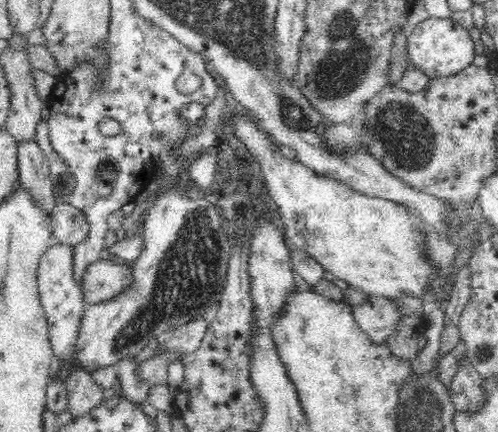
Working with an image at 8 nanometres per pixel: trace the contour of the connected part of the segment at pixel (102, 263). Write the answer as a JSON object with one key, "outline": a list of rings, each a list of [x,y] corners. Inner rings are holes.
{"outline":[[[105,255],[98,261],[90,263],[90,266],[86,267],[86,272],[83,274],[81,280],[81,291],[83,293],[84,302],[94,305],[110,300],[114,296],[120,296],[126,287],[131,287],[131,267],[122,265],[120,261],[110,261]]]}

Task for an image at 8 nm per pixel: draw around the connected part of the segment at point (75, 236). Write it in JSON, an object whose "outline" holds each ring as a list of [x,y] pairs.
{"outline":[[[58,203],[49,214],[53,243],[76,246],[89,233],[86,215],[75,206]]]}

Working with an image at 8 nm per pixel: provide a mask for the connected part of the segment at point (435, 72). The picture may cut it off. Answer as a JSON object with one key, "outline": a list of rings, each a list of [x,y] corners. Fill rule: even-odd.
{"outline":[[[430,17],[411,29],[407,38],[407,56],[411,65],[429,78],[458,74],[474,60],[474,42],[470,33],[460,23],[448,18]]]}

